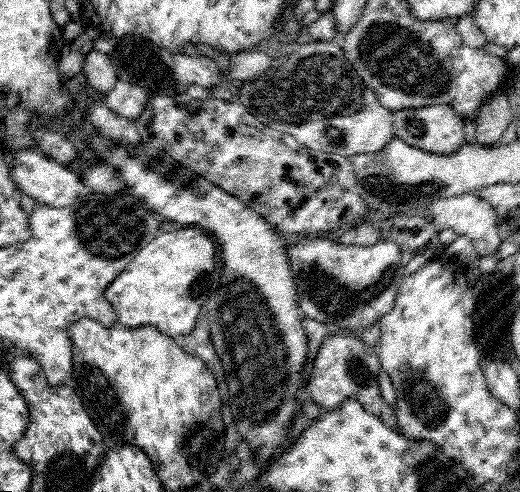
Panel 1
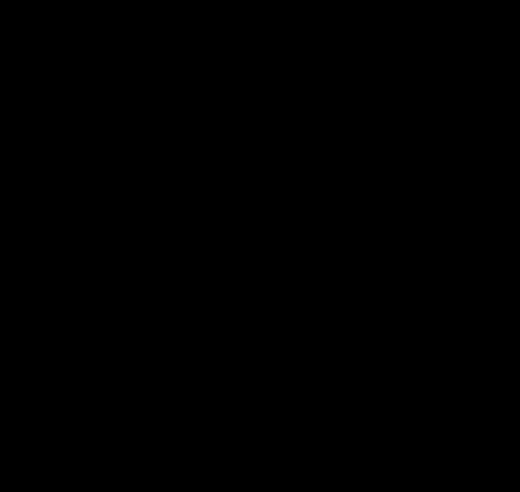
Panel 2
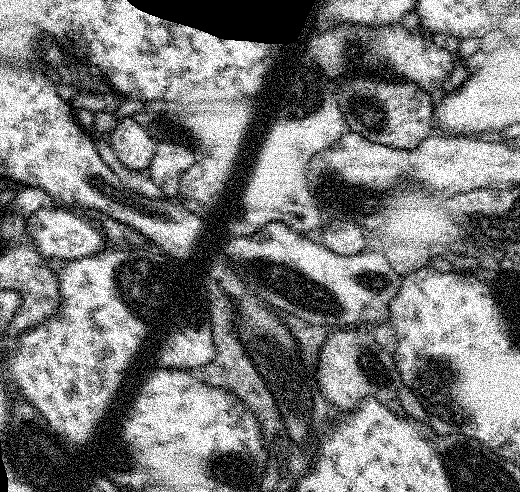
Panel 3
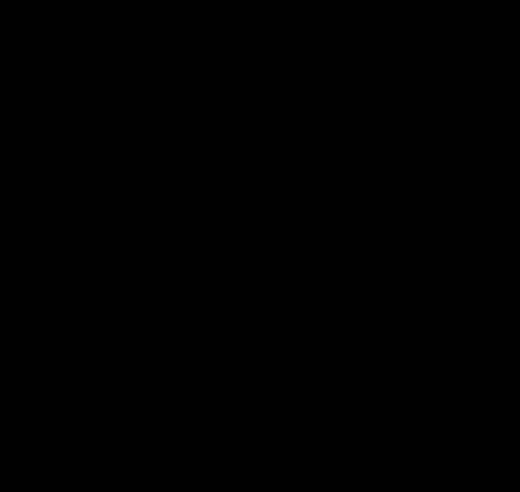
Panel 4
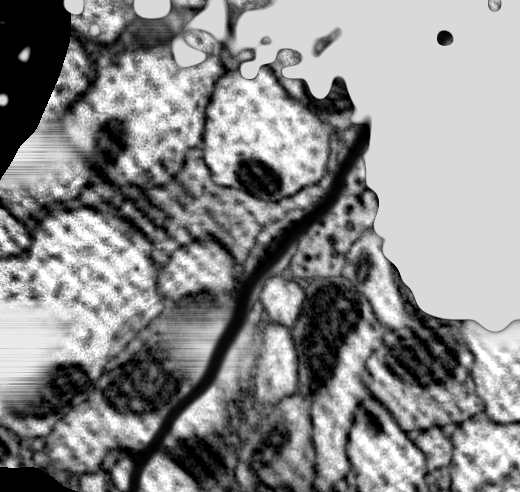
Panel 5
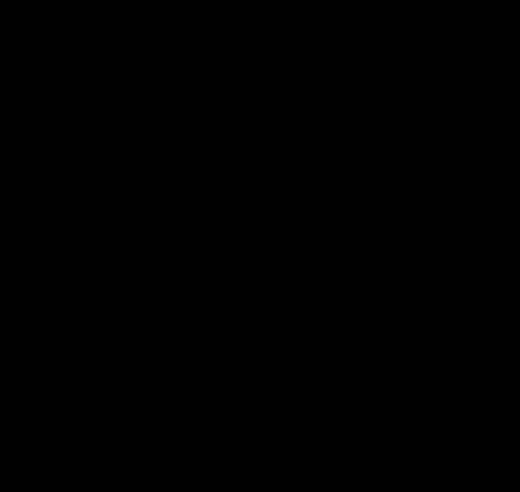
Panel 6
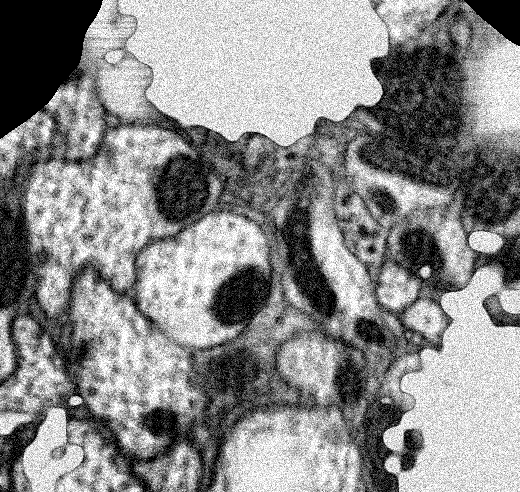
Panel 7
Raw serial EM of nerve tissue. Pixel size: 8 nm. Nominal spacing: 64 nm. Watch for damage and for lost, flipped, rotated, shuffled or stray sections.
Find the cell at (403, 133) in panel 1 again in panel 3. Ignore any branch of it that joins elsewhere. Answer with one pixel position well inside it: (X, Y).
(396, 114)

